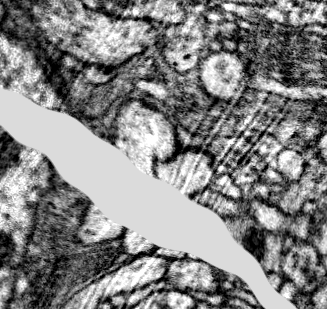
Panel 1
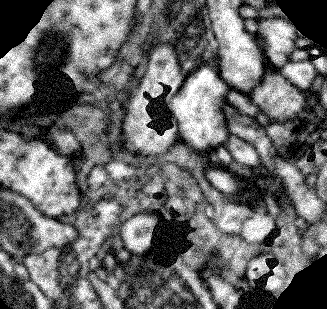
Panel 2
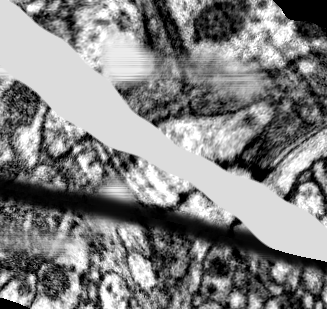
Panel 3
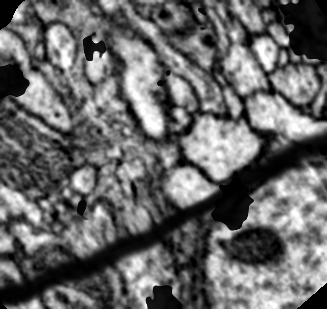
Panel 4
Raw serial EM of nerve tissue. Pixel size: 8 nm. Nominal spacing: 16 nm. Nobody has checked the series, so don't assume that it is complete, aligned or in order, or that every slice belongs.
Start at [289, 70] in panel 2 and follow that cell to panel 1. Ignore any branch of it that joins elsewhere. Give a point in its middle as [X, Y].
[182, 305]

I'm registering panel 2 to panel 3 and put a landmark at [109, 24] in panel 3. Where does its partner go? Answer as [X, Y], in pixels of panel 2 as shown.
[18, 166]

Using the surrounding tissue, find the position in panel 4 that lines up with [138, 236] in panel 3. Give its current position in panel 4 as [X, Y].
[115, 98]

